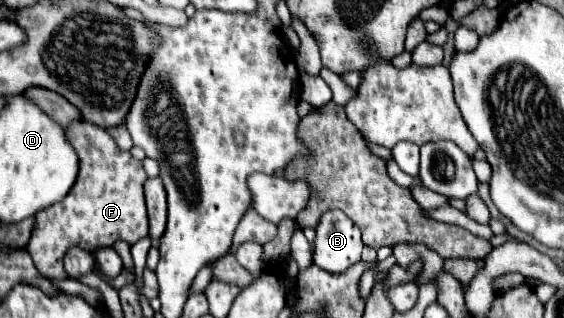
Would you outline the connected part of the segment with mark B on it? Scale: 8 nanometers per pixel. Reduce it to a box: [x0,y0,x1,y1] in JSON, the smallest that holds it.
[314,210,362,274]

